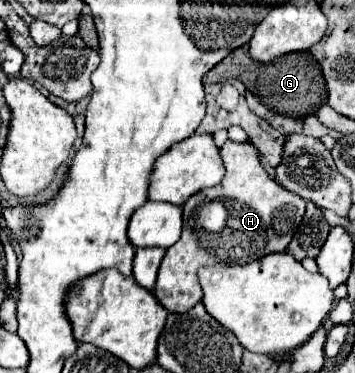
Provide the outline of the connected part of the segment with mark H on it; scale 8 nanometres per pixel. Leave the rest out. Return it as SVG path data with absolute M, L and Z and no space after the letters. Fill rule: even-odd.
M225 141L221 157L227 169L223 181L187 199L183 205L181 239L167 249L159 267L155 297L171 313L189 311L201 301L201 287L197 281L197 271L201 267L213 267L217 263L247 265L269 253L285 251L293 239L293 227L305 213L305 201L269 177L253 143ZM279 219L291 221L293 225L279 231Z

